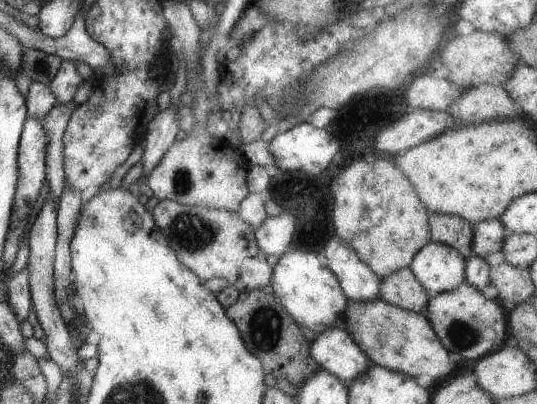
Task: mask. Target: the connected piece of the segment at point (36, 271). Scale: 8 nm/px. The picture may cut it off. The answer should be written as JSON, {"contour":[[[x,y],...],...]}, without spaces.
{"contour":[[[49,190],[30,230],[28,241],[30,254],[27,264],[27,268],[29,268],[29,290],[31,290],[30,297],[33,310],[35,310],[39,326],[43,328],[45,333],[46,341],[44,343],[46,344],[47,352],[51,360],[54,360],[55,364],[59,366],[62,374],[69,376],[69,372],[73,372],[73,368],[79,364],[79,355],[73,348],[71,334],[69,334],[69,330],[67,330],[67,326],[63,322],[63,317],[54,295],[54,264],[57,237],[57,202],[55,202],[55,198],[51,196],[51,190]]]}

